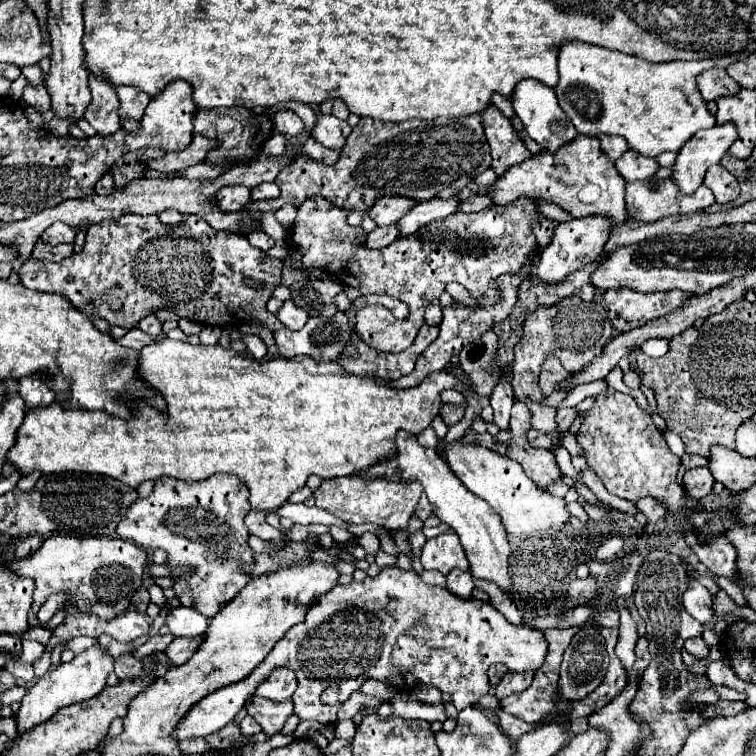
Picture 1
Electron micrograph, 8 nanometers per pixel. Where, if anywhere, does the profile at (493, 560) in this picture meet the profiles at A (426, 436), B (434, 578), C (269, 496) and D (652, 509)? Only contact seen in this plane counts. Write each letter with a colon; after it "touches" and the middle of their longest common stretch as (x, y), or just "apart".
A: touches (424, 445)
B: apart
C: touches (391, 454)
D: apart

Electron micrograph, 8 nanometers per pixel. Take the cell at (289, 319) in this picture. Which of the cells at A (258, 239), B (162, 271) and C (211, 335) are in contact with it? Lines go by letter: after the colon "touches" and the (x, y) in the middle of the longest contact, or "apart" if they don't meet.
A: apart
B: touches (279, 320)
C: apart

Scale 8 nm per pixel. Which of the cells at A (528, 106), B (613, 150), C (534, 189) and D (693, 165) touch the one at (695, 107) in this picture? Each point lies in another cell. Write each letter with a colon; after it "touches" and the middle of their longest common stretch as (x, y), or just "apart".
A: touches (564, 111)
B: touches (616, 134)
C: touches (588, 135)
D: touches (693, 136)

